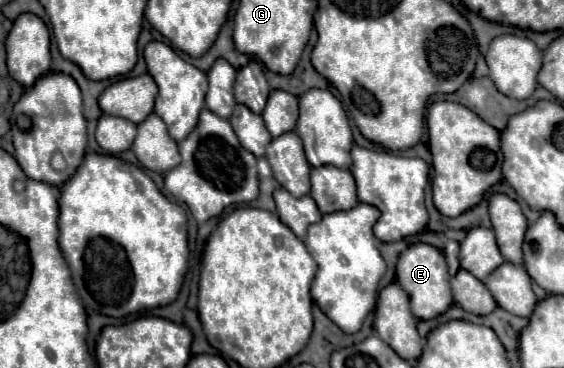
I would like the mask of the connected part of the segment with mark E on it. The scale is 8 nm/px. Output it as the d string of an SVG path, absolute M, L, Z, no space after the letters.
M417 242L417 244L411 244L405 252L401 252L399 262L397 262L397 284L409 294L411 312L419 320L437 318L453 304L445 256L441 250L437 250L431 244Z

